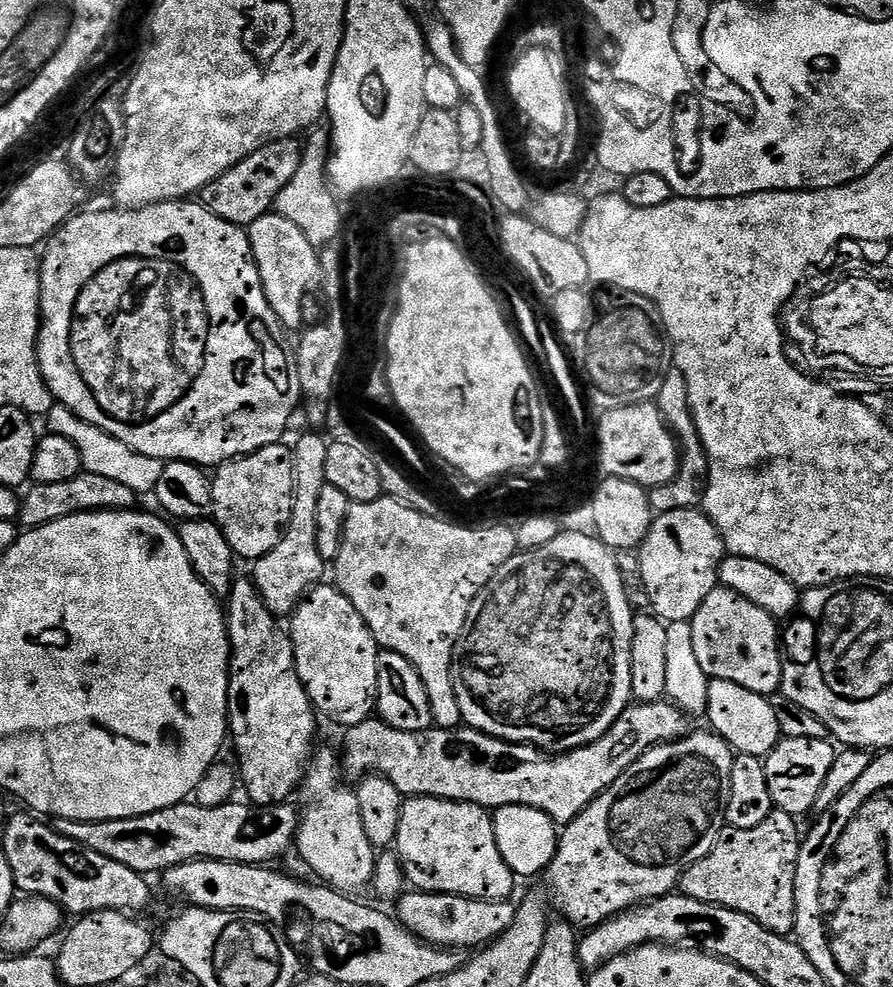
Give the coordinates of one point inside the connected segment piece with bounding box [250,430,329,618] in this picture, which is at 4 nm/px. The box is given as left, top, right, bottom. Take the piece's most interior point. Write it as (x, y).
(284, 577)

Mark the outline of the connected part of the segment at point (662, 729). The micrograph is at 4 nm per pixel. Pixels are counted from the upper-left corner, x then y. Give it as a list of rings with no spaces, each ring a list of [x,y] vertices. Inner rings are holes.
[[[636,702],[616,719],[614,726],[610,726],[610,730],[602,734],[602,738],[590,742],[584,748],[575,748],[567,754],[549,754],[533,748],[531,744],[509,744],[507,740],[487,736],[477,728],[433,726],[421,732],[407,732],[392,728],[379,718],[369,718],[343,733],[345,736],[342,772],[349,781],[353,780],[352,782],[359,782],[373,774],[384,776],[390,782],[394,782],[396,789],[405,798],[429,796],[439,800],[476,804],[489,810],[502,806],[530,806],[534,810],[545,812],[557,825],[566,826],[571,820],[576,820],[578,814],[582,814],[582,810],[589,808],[622,773],[630,766],[634,766],[634,762],[642,758],[642,754],[646,754],[657,744],[671,744],[673,740],[681,740],[688,735],[690,731],[688,724],[689,717],[671,702],[650,704]]]

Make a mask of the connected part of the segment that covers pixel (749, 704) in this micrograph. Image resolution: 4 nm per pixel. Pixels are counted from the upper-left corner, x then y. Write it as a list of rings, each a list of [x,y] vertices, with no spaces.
[[[712,680],[709,683],[706,720],[712,723],[709,724],[711,731],[721,736],[733,753],[741,756],[766,758],[782,739],[771,699],[754,694],[754,690],[746,690],[746,686],[738,686],[738,682]]]

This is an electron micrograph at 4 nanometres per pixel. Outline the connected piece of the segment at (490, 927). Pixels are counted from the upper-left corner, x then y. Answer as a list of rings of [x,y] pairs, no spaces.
[[[419,890],[405,891],[396,906],[395,915],[399,923],[413,932],[419,940],[453,950],[469,950],[472,946],[476,948],[491,943],[513,924],[517,909],[513,901],[466,899],[465,896]]]

